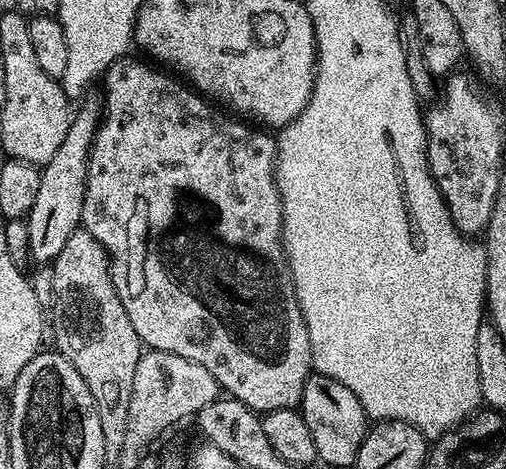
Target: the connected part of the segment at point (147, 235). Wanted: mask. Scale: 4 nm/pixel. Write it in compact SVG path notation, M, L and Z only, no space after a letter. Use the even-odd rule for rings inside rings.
M120 59L113 62L101 78L101 86L103 85L101 120L91 144L91 154L87 164L82 228L89 230L93 239L97 239L97 243L105 247L111 262L113 287L121 299L121 307L125 307L125 315L129 315L133 331L137 331L140 342L148 350L169 351L185 359L193 359L193 363L201 363L209 370L209 375L217 379L220 390L226 396L245 403L260 415L278 409L296 408L303 400L305 383L313 372L311 336L295 294L291 269L287 265L287 256L283 250L283 204L275 182L276 138L262 128L252 127L239 119L232 119L226 112L216 108L210 100L200 96L194 88L188 87L182 80L172 76L170 72L160 71L146 60L143 60L144 62L131 60Z

